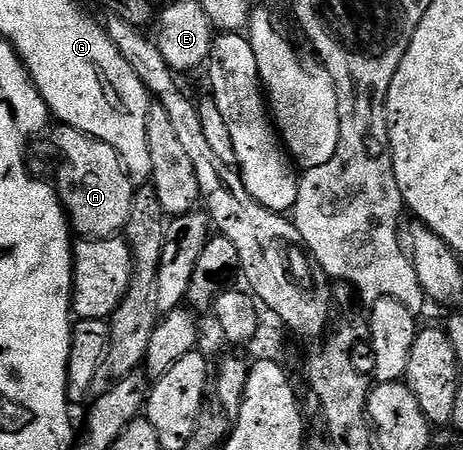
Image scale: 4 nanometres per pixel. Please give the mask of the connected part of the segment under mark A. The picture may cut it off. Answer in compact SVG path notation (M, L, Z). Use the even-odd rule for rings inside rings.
M61 125L56 129L58 131L53 135L53 151L57 154L55 186L69 217L70 228L87 239L107 239L124 232L135 184L115 149L74 127Z

